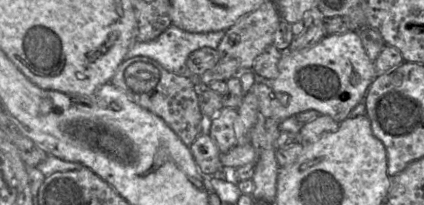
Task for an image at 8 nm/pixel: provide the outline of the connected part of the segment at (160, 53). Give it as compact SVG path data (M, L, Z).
M171 24L152 41L134 42L126 54L126 60L137 56L149 57L169 72L189 75L186 65L189 55L203 47L217 49L225 32L190 33Z

